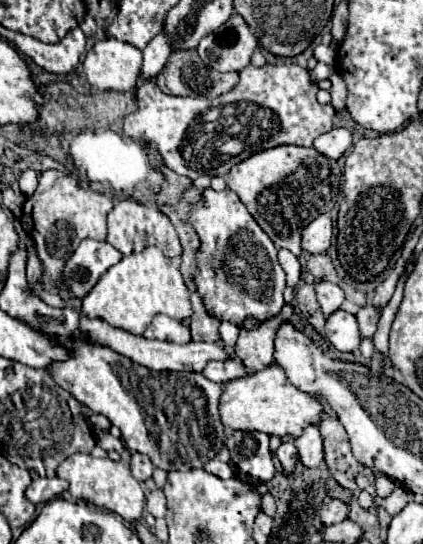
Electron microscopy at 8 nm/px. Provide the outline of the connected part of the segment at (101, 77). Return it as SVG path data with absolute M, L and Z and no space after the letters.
M106 38L88 50L84 72L92 88L132 92L142 70L142 52L128 42Z

